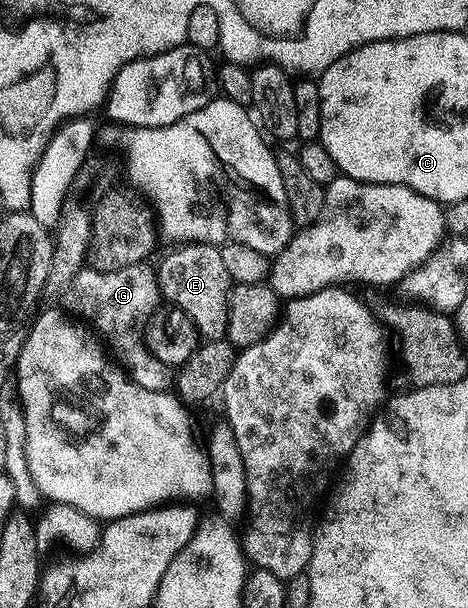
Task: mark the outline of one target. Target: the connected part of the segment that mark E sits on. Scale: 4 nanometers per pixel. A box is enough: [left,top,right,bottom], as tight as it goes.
[157,243,233,340]

